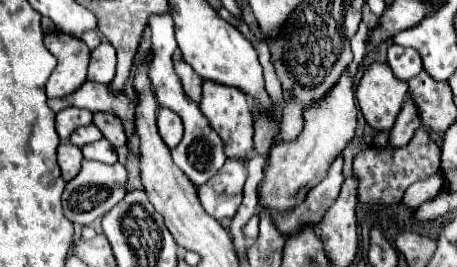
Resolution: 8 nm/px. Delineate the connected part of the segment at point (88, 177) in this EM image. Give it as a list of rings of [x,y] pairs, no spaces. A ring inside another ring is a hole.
[[[83,162],[81,172],[67,182],[65,192],[63,192],[63,212],[65,218],[71,220],[73,224],[89,226],[97,218],[105,216],[115,204],[123,200],[127,192],[127,170],[123,164],[103,164],[103,162]]]

